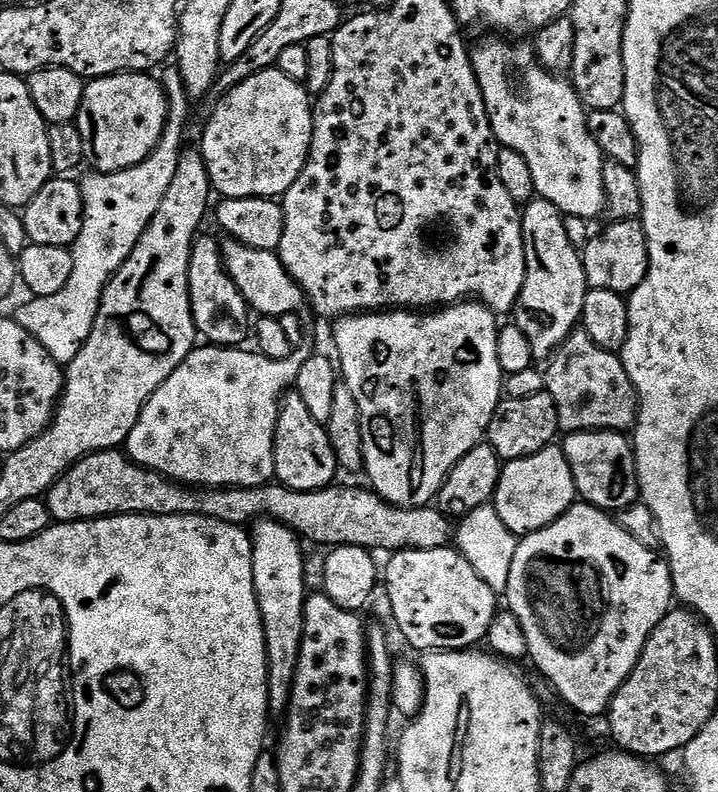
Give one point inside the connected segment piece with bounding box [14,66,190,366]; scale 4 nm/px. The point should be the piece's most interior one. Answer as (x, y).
(118, 206)

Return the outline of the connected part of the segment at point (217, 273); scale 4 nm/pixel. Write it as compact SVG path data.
M200 234L197 235L196 239L193 242L192 246L192 257L190 258L190 270L188 271L188 289L190 290L190 302L192 303L192 317L194 318L194 322L196 323L196 331L199 333L201 337L204 336L209 345L212 346L219 346L222 348L238 348L241 347L245 342L243 341L244 339L247 338L249 339L250 333L253 331L254 328L254 320L253 317L250 315L250 309L247 304L246 298L243 297L243 294L240 293L240 290L238 286L235 285L235 282L233 278L231 278L230 274L227 272L227 266L224 264L224 256L223 256L223 250L221 248L221 241L218 239L217 241L215 240L214 237L212 236L204 236L205 234Z

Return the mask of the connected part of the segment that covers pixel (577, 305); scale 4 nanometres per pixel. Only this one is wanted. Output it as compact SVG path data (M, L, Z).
M539 198L523 205L520 217L526 250L526 282L514 309L514 322L530 341L533 357L541 362L547 361L564 345L567 336L577 331L589 290L584 257L581 249L570 242L564 217L558 206Z

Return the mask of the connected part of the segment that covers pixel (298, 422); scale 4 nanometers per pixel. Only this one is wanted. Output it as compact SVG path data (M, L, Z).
M295 390L285 395L280 406L274 442L274 466L275 479L286 488L317 492L323 488L331 488L337 483L338 465L334 450L330 446L327 427L310 418L310 409L303 404L302 398Z

